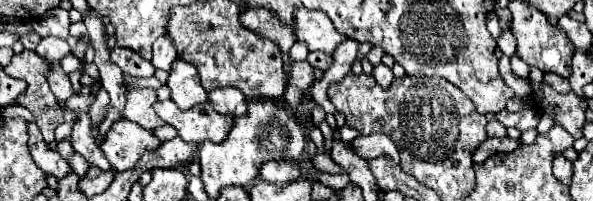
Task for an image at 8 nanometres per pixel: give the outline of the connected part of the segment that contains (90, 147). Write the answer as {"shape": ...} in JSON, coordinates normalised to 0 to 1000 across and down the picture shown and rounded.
{"shape":[[[132,552],[135,592],[125,622],[121,652],[121,731],[128,761],[135,761],[148,821],[165,831],[172,851],[189,851],[189,821],[182,811],[182,791],[175,791],[175,771],[169,771],[169,731],[159,701],[159,682],[152,672],[152,572],[145,552]]]}

